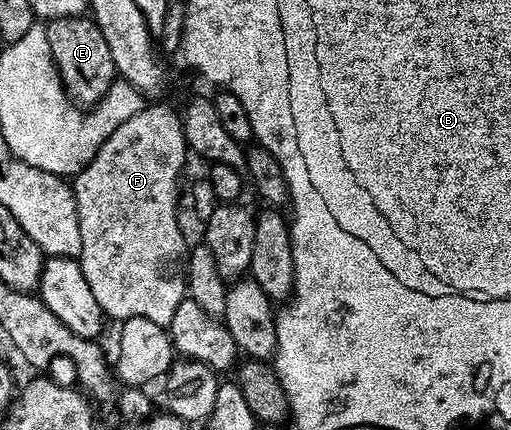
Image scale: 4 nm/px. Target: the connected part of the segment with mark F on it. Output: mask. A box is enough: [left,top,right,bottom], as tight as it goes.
[72,103,188,328]

